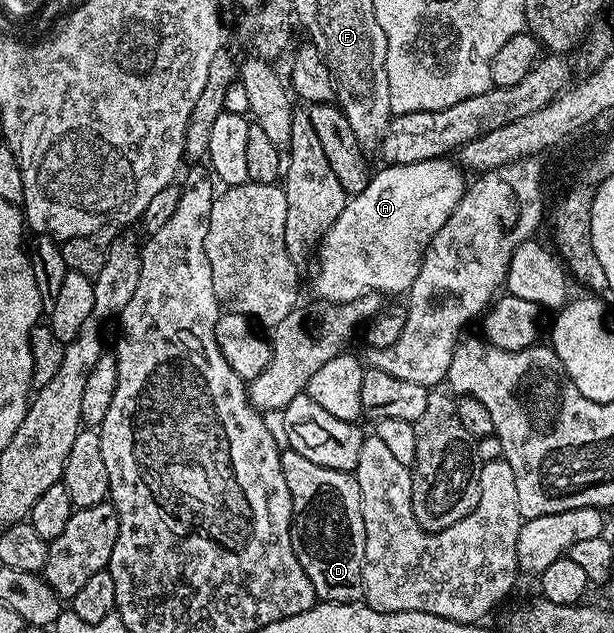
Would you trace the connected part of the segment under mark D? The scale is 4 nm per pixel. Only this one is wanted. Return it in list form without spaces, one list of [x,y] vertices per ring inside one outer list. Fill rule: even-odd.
[[[284,447],[279,453],[285,486],[291,495],[291,541],[297,562],[309,574],[320,601],[354,604],[364,599],[363,564],[366,562],[365,518],[362,517],[361,486],[354,475],[309,462],[297,450]]]

